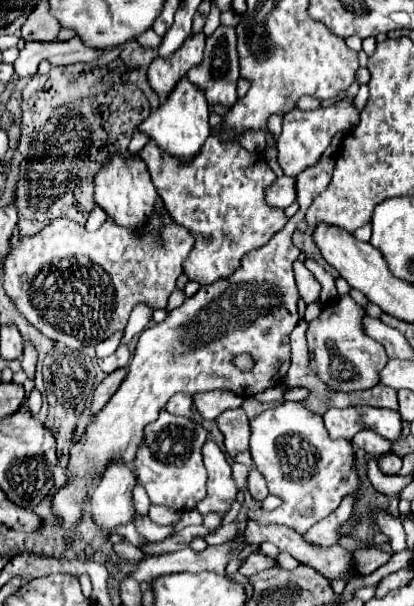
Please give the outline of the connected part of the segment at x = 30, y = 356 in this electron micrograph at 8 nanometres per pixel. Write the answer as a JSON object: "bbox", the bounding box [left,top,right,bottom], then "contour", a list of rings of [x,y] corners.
{"bbox":[21,341,39,377],"contour":[[[25,341],[25,349],[23,349],[23,357],[21,357],[21,367],[27,371],[29,377],[35,375],[35,363],[39,359],[39,353],[37,353],[37,347],[31,345],[29,341]]]}

